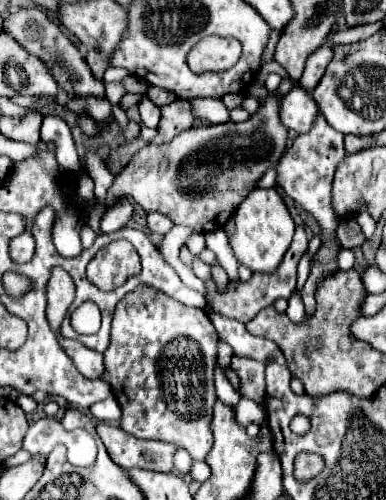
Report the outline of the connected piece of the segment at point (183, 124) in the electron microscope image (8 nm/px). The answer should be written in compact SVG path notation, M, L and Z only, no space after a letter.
M176 100L168 106L162 106L160 112L162 112L162 116L158 122L158 134L150 140L150 144L170 142L182 130L188 130L194 126L194 118L192 118L188 100Z

